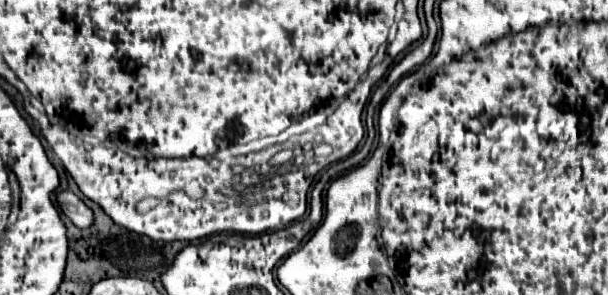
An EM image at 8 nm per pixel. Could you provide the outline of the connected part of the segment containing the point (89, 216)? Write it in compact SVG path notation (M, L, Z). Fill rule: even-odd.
M61 190L57 192L57 202L61 206L61 212L77 226L77 228L89 228L93 224L93 212L71 192Z

